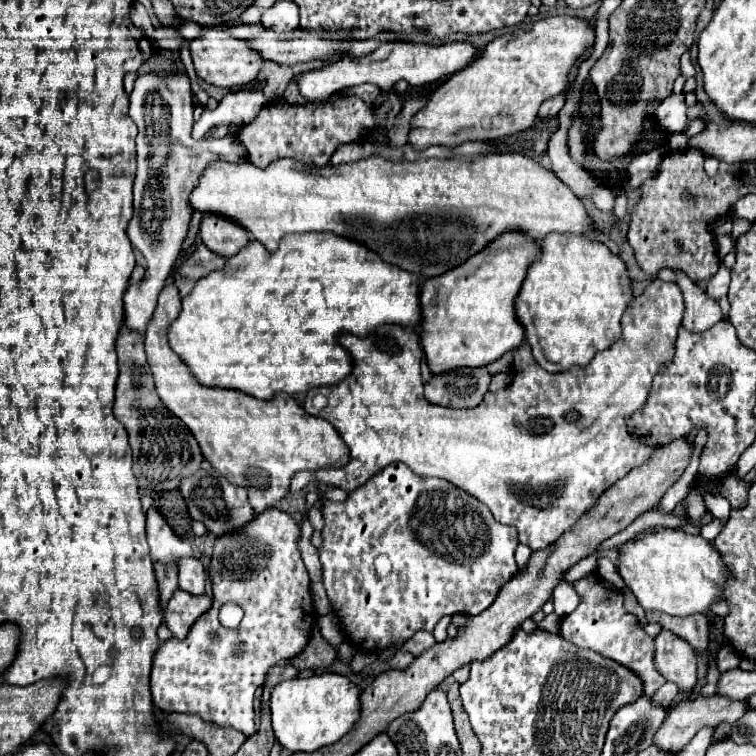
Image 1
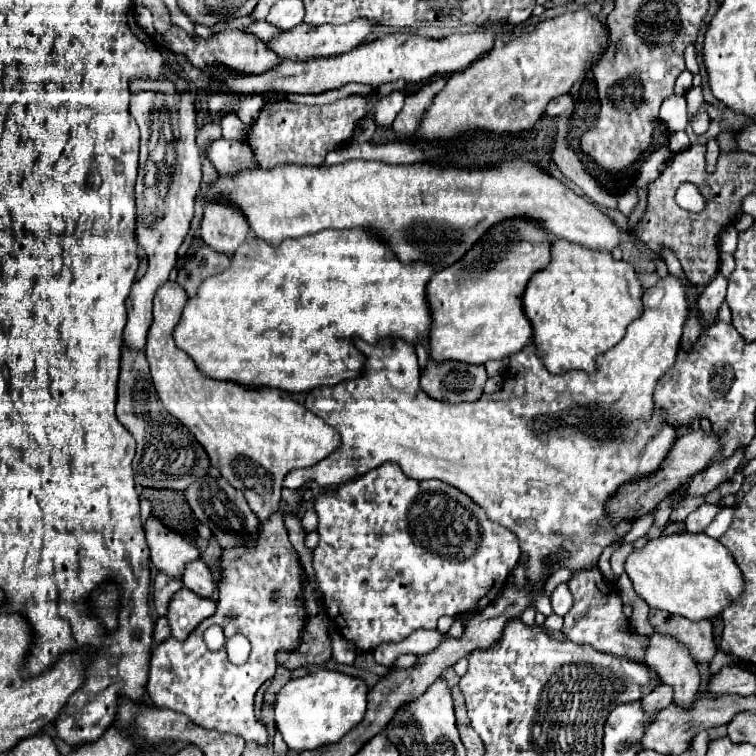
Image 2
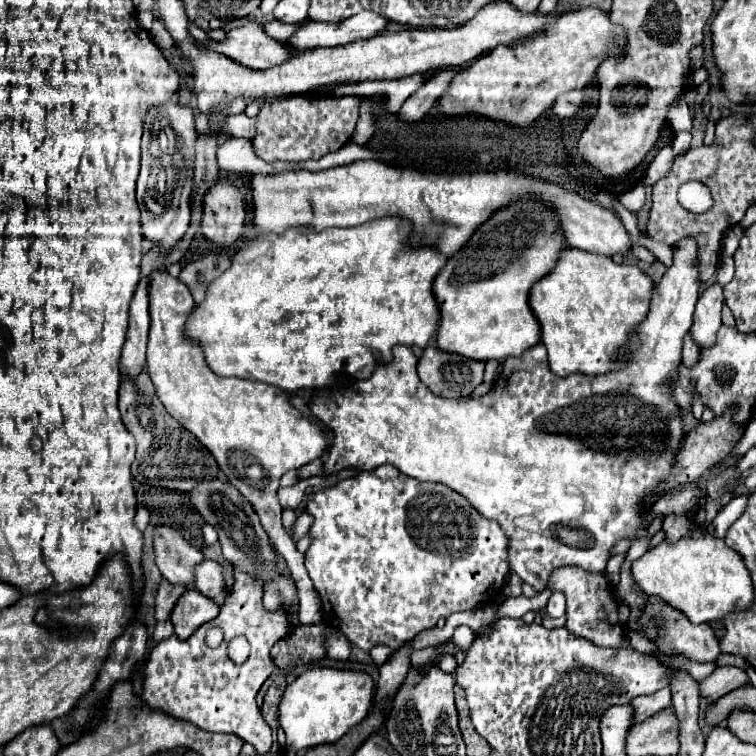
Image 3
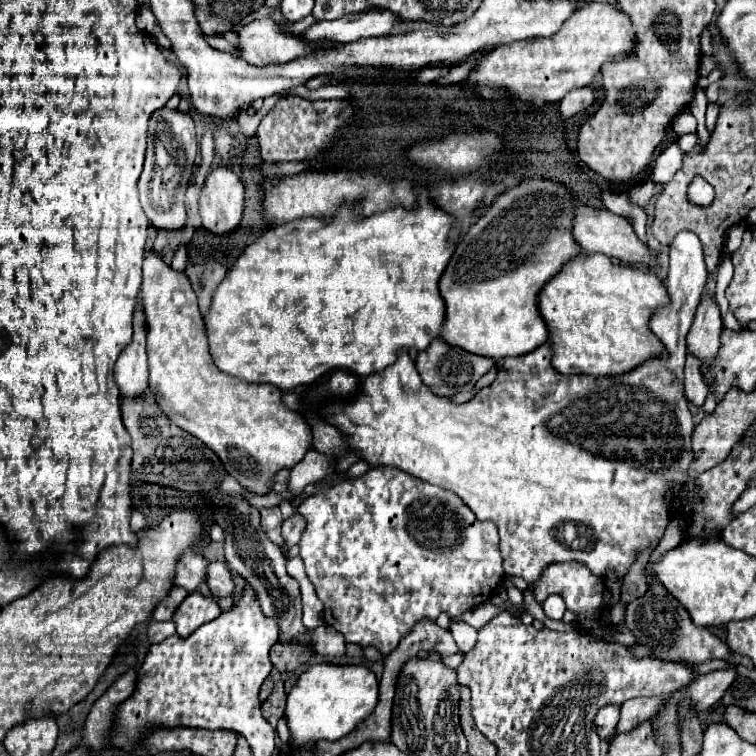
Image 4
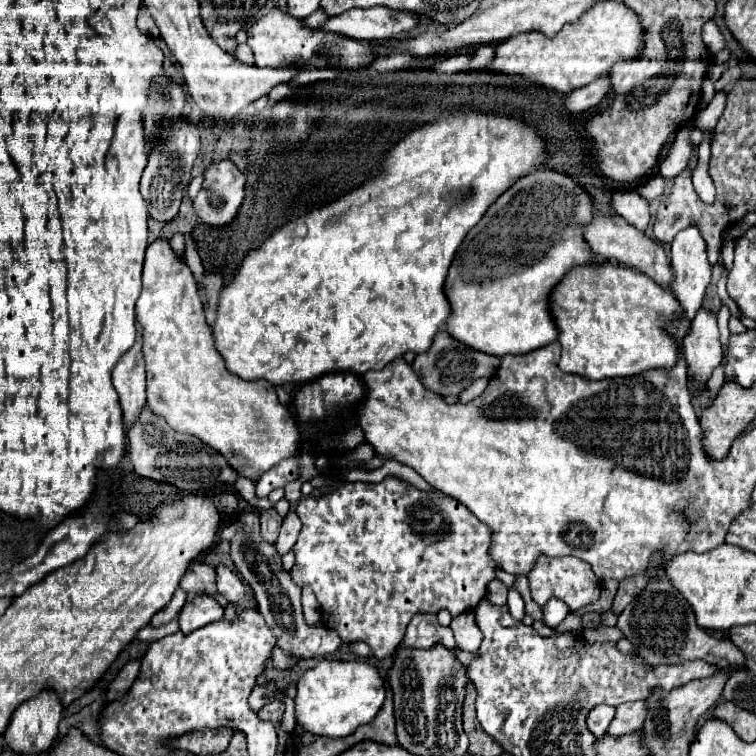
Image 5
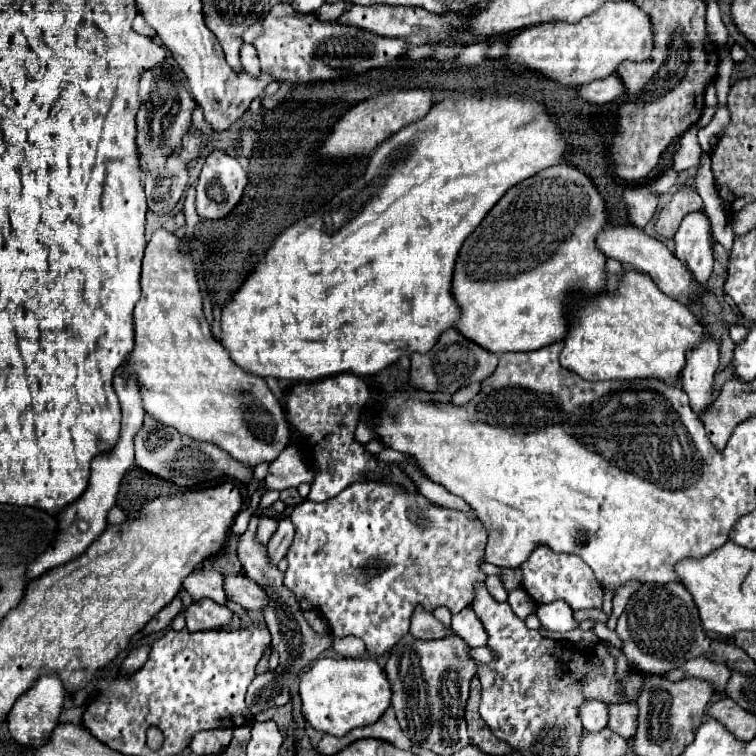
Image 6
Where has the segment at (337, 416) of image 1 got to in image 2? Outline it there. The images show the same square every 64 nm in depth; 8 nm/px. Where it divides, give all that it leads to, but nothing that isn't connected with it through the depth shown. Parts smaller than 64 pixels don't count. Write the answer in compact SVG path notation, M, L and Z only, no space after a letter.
M668 274L646 290L644 314L630 324L626 336L610 352L598 358L598 370L594 374L574 370L564 376L554 376L546 372L546 366L536 354L538 348L528 344L522 352L510 356L498 392L482 394L478 400L466 404L446 404L422 392L414 344L386 338L372 346L356 340L358 350L366 354L364 374L336 386L314 388L306 396L306 408L310 412L314 412L316 396L328 396L338 402L334 412L320 414L320 418L340 434L340 446L316 466L288 472L284 486L300 488L308 480L320 486L338 486L384 462L398 462L406 476L420 482L438 478L470 496L490 520L514 530L520 550L528 556L524 562L526 580L534 588L542 588L542 580L546 580L546 564L542 560L554 556L554 552L566 552L566 562L558 564L558 568L598 568L602 550L632 528L632 522L626 520L612 524L612 516L606 512L608 500L622 484L654 474L678 438L676 428L666 424L666 412L654 406L654 388L676 362L688 316L688 286L682 278Z

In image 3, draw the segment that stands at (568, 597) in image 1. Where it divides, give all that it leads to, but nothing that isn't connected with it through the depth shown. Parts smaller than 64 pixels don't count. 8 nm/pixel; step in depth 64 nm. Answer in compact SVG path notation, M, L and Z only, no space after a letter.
M554 592L554 594L550 596L544 612L546 612L548 616L552 616L552 618L564 616L564 612L566 612L566 598L564 598L564 594L562 594L562 592Z

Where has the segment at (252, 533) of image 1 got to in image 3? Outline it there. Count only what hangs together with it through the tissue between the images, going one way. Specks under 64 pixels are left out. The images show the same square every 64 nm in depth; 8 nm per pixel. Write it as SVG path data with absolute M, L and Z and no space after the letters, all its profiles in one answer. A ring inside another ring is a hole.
M234 570L234 586L232 592L226 596L224 606L220 608L220 614L210 620L210 624L202 624L188 640L180 640L178 636L170 636L162 642L158 642L144 664L144 682L142 682L142 702L150 704L156 712L166 712L168 716L174 716L178 720L186 720L198 728L210 730L210 732L230 732L240 736L244 742L250 742L260 754L268 754L272 748L272 730L266 724L266 720L260 714L260 708L256 704L256 694L264 680L272 674L274 662L270 658L270 648L288 636L288 616L284 610L266 612L262 606L262 584L252 578L246 572ZM210 628L220 628L224 632L224 640L218 648L210 648L206 644L206 632ZM234 636L244 636L250 644L250 656L242 664L234 664L228 656L228 642Z

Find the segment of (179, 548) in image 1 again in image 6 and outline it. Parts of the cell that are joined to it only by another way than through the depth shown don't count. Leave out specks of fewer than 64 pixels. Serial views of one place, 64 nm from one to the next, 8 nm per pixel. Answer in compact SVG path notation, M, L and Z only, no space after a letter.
M196 570L184 580L182 588L192 596L192 600L210 598L216 604L228 604L228 596L222 588L222 574L218 570Z

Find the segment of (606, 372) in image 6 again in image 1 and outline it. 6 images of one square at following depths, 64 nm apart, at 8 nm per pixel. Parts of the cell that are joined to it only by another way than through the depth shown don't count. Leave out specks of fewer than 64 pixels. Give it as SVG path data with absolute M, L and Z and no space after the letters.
M548 234L542 240L542 256L526 274L526 280L516 298L516 316L526 330L526 340L532 346L532 354L538 364L548 372L564 372L570 366L590 364L596 352L606 350L622 336L622 316L634 300L632 280L624 262L614 256L606 244L596 244L582 236Z

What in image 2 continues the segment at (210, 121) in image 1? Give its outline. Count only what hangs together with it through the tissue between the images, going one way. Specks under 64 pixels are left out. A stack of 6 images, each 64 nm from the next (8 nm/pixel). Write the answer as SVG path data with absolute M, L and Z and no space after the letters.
M252 96L252 98L244 98L244 100L240 102L240 106L232 108L232 112L238 114L242 122L252 124L252 122L258 118L258 112L262 110L262 106L264 106L264 100L258 98L258 96Z

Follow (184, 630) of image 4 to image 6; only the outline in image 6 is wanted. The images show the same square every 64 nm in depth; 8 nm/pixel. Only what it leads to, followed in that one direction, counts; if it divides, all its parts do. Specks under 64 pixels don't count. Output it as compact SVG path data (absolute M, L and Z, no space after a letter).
M198 600L192 602L186 612L186 628L190 632L194 630L214 630L214 628L226 628L232 622L232 610L220 604L214 604L214 600Z

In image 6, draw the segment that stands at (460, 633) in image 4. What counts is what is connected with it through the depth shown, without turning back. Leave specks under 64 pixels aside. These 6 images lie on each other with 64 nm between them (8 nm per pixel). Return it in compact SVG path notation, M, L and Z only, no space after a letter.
M470 606L452 616L452 626L450 626L450 628L452 628L460 638L464 638L470 648L484 646L486 640L488 640L486 628L482 628L482 622L478 620L478 616L474 614L474 610L472 610Z

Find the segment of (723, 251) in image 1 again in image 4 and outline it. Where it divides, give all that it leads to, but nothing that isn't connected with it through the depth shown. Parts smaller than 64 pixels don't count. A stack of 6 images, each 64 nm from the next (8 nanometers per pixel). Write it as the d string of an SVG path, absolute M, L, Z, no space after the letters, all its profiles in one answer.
M740 223L727 231L724 241L724 252L726 254L731 254L740 247L745 230L746 225Z

